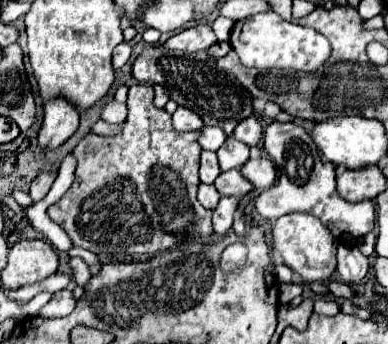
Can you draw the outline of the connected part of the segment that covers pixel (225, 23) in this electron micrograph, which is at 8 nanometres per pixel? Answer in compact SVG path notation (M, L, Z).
M219 16L215 22L213 22L213 30L217 34L219 40L229 40L229 32L233 28L233 20L227 20L223 16Z

